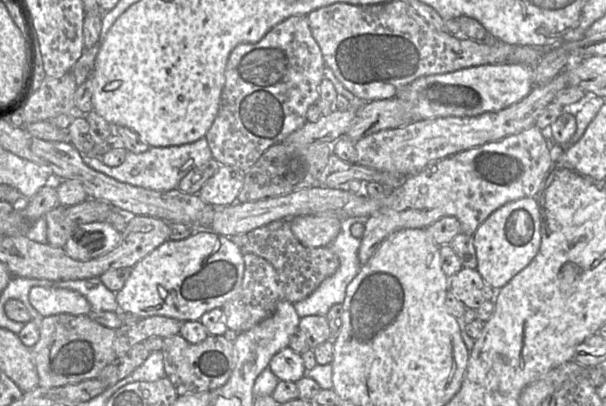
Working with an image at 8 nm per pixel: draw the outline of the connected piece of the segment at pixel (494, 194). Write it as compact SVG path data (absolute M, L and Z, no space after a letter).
M534 125L501 140L488 142L443 158L421 172L403 179L390 195L388 192L388 197L376 199L384 201L384 206L365 222L365 230L357 254L360 265L365 265L381 243L397 231L411 228L425 229L442 217L453 216L460 223L461 233L472 236L489 215L501 206L521 198L535 197L555 160L549 150L549 141L547 145L546 132L547 130L541 130Z

